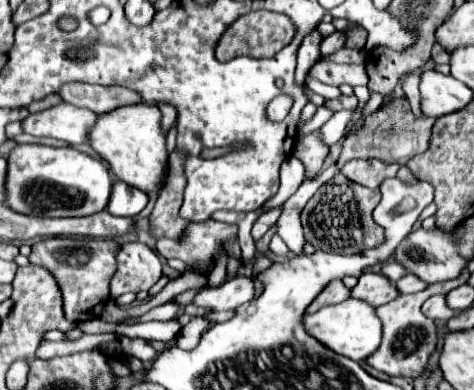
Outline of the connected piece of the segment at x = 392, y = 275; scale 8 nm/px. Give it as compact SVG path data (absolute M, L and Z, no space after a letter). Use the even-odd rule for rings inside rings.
M393 261L393 263L389 263L389 265L385 265L383 269L381 269L381 273L385 273L385 277L389 277L391 281L399 281L407 271L405 271L405 267L401 265L401 263L397 263L397 261Z

